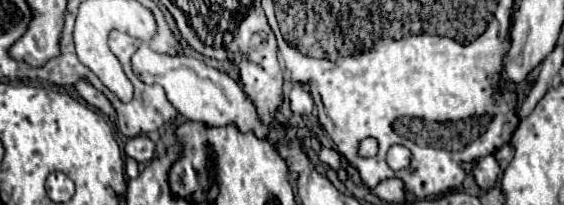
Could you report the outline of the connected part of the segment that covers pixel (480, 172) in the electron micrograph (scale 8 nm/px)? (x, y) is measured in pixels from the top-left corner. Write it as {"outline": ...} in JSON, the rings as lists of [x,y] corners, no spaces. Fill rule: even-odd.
{"outline":[[[487,155],[487,157],[481,157],[477,163],[475,163],[475,169],[473,169],[473,175],[475,175],[475,181],[481,185],[481,189],[491,189],[499,177],[501,169],[499,169],[499,163],[493,155]]]}

